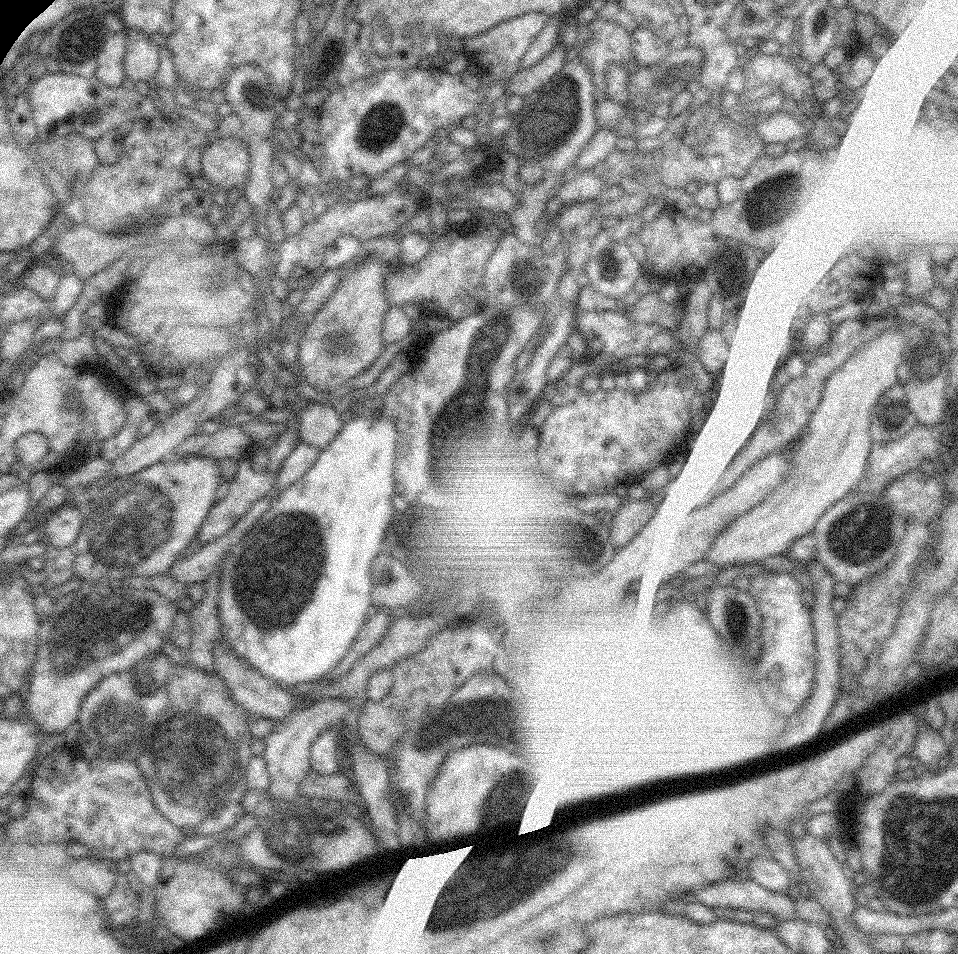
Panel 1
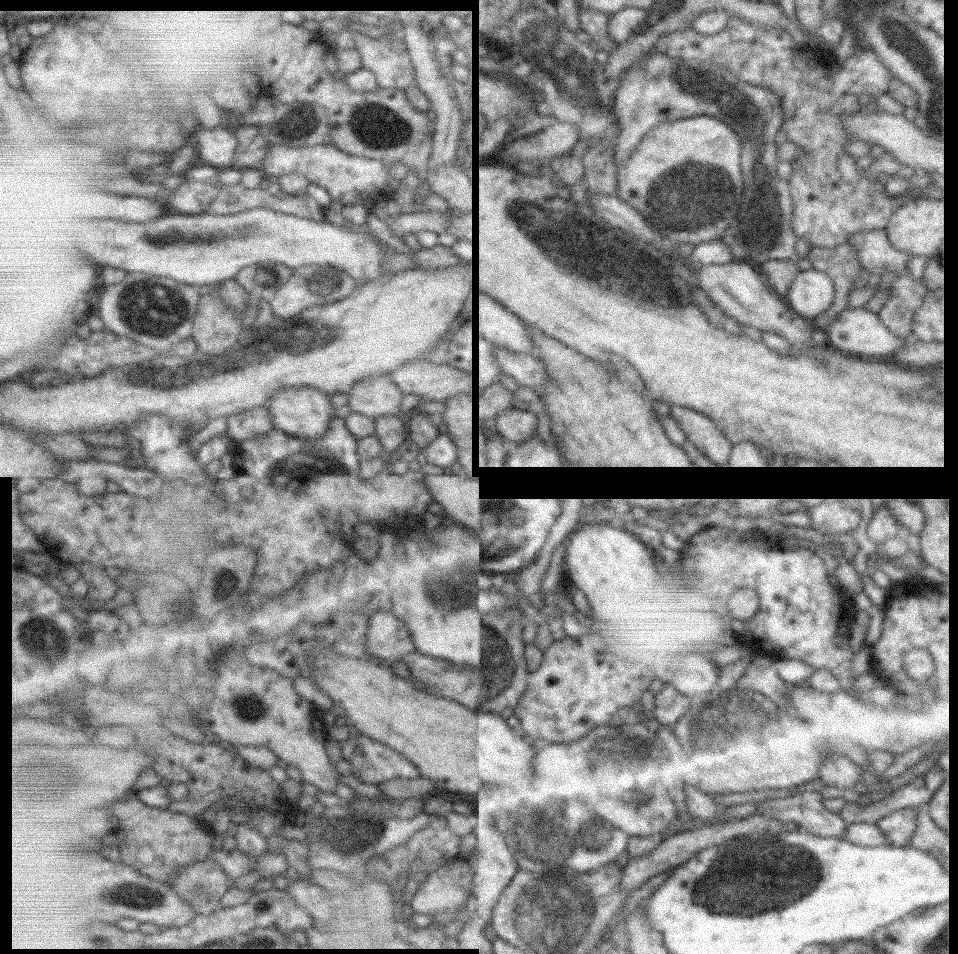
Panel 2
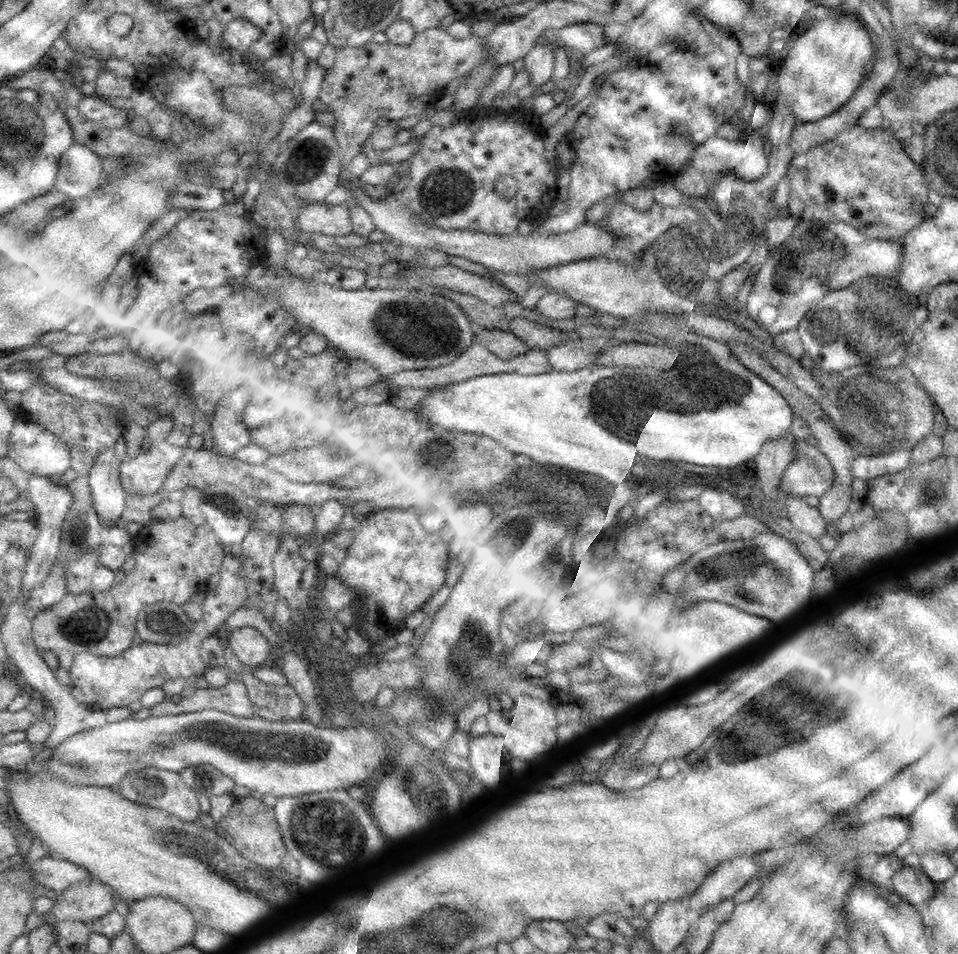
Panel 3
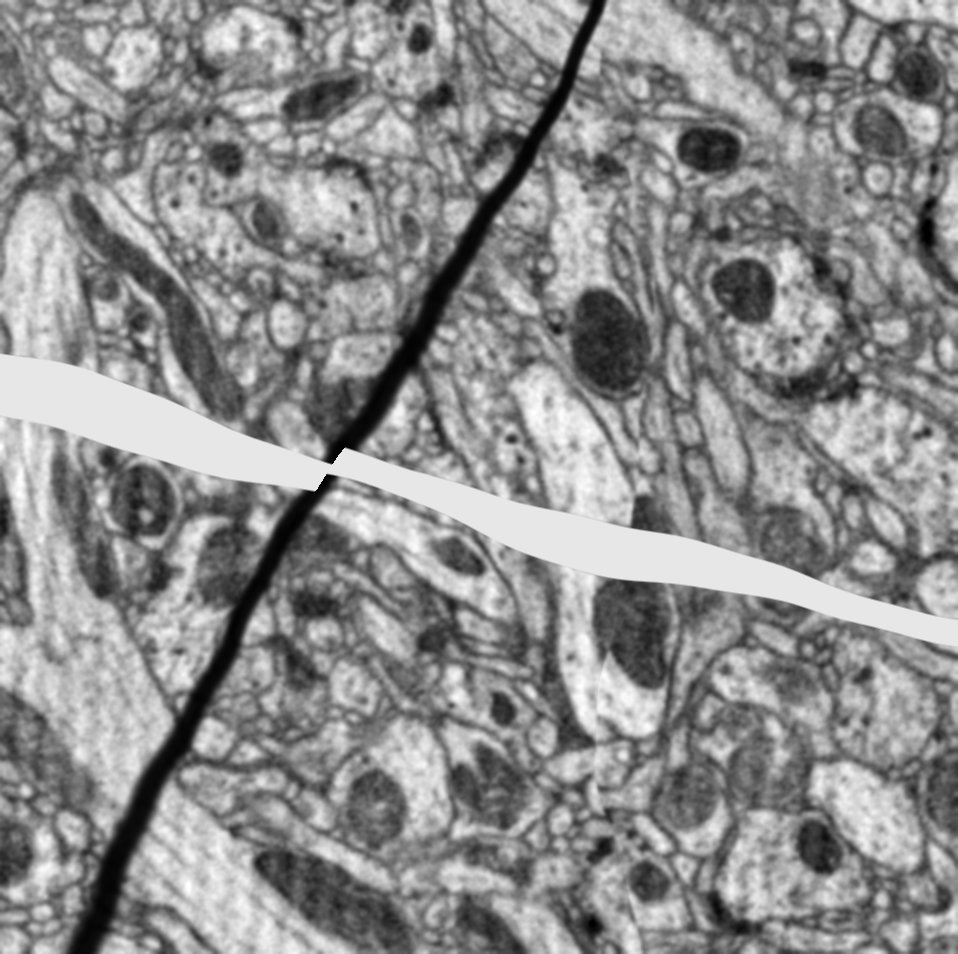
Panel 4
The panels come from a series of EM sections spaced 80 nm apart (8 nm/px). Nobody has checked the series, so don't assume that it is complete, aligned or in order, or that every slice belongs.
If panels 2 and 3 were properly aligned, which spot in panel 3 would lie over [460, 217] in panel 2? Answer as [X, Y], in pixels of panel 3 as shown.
[4, 714]

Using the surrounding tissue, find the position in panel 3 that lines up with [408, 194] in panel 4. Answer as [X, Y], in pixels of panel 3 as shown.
[190, 485]

